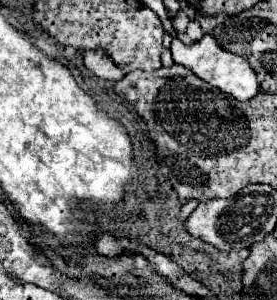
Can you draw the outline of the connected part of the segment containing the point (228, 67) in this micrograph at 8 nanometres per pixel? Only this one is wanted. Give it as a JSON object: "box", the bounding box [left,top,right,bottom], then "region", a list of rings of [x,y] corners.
{"box":[170,35,260,101],"region":[[[204,35],[194,45],[184,45],[184,43],[178,41],[178,37],[174,37],[170,49],[172,49],[172,57],[174,57],[174,61],[178,65],[188,67],[194,75],[198,75],[206,83],[222,89],[224,93],[232,95],[238,101],[248,101],[260,91],[260,83],[258,83],[258,79],[254,75],[254,69],[250,69],[248,61],[242,55],[236,55],[232,51],[222,49],[222,45],[212,35]]]}

